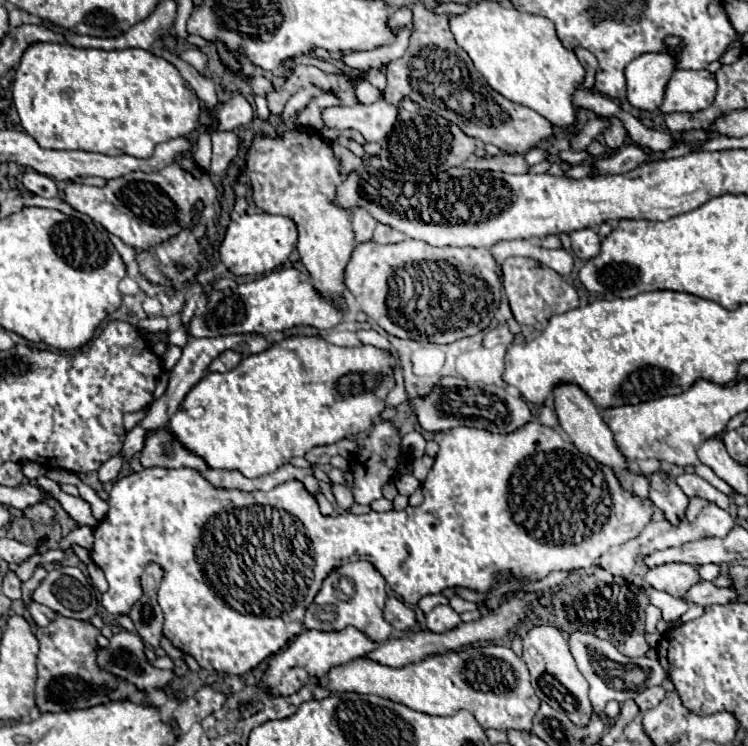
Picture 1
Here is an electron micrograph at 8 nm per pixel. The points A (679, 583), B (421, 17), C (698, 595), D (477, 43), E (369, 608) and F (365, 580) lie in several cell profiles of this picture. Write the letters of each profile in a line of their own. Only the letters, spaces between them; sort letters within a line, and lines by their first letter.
A
B
C
D
E F

